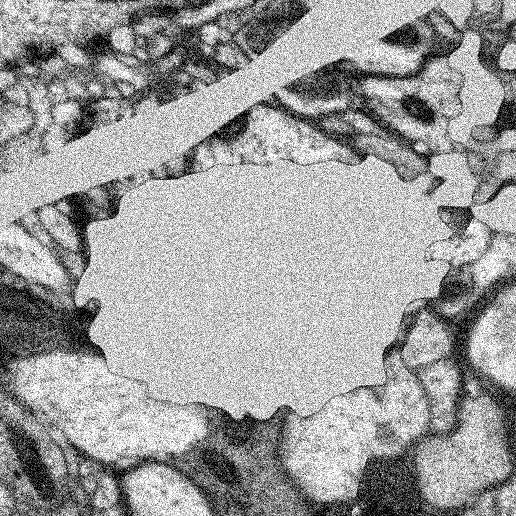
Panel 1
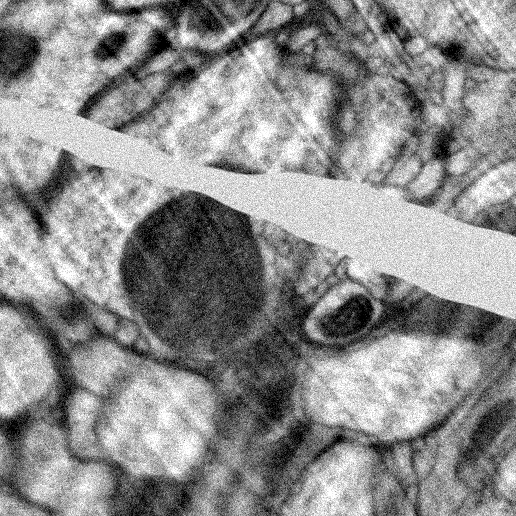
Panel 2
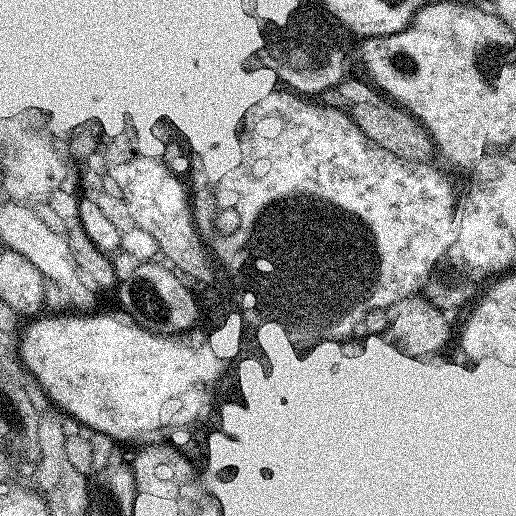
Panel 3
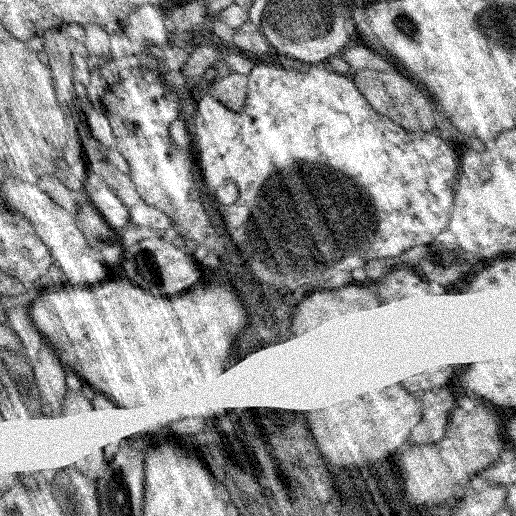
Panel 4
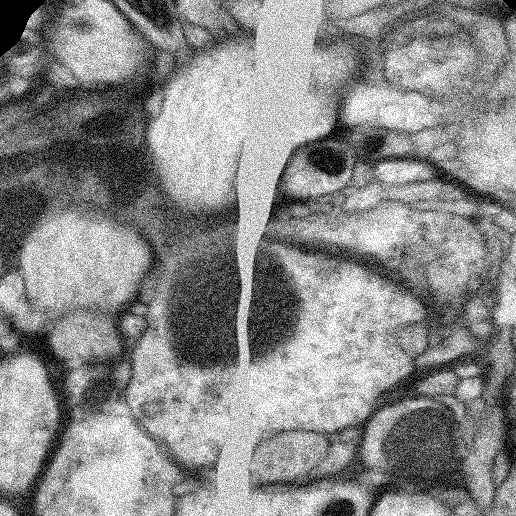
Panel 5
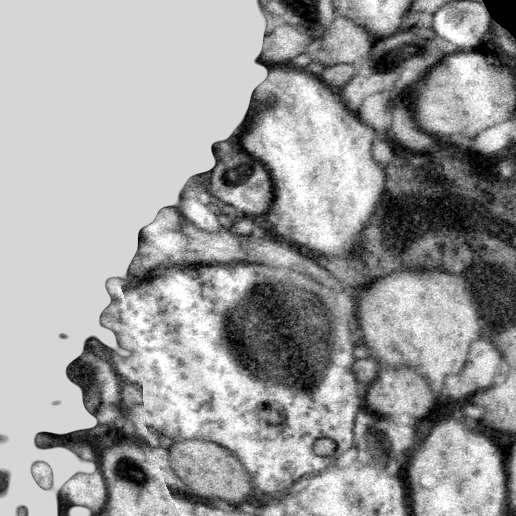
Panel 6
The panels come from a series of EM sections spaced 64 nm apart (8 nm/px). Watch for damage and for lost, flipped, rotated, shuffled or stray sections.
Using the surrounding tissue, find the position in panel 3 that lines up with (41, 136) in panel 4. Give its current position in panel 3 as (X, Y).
(40, 174)

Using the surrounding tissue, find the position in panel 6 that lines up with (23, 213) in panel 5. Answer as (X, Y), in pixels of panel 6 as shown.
(485, 280)

